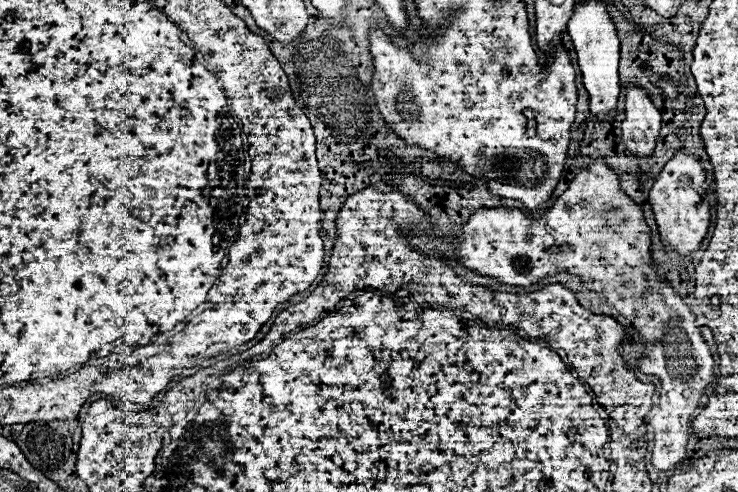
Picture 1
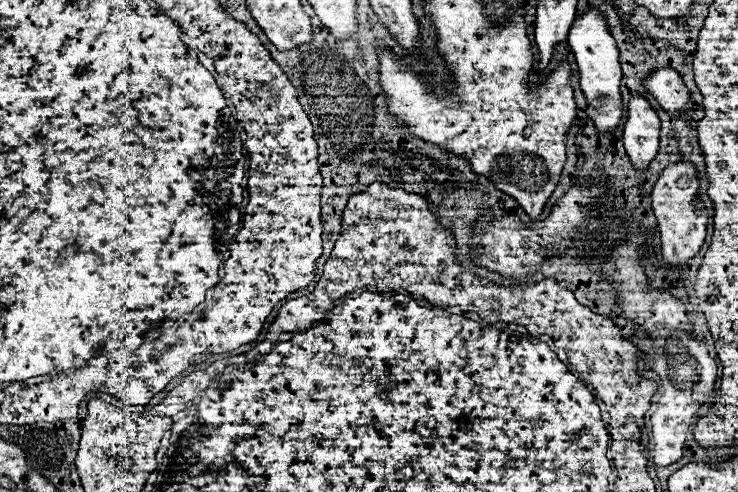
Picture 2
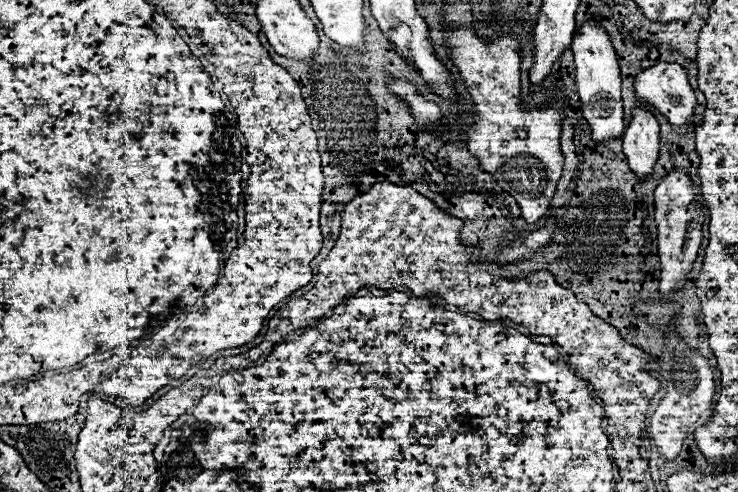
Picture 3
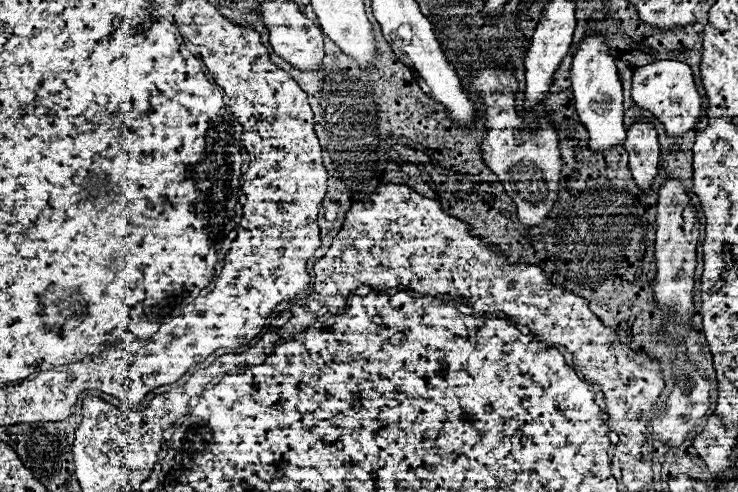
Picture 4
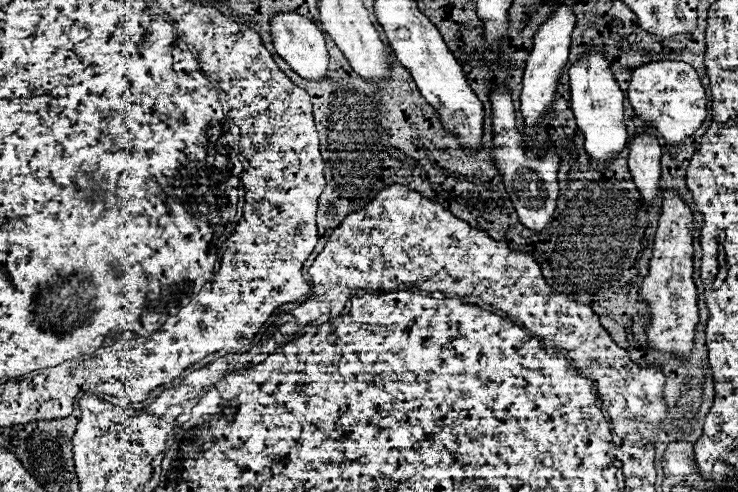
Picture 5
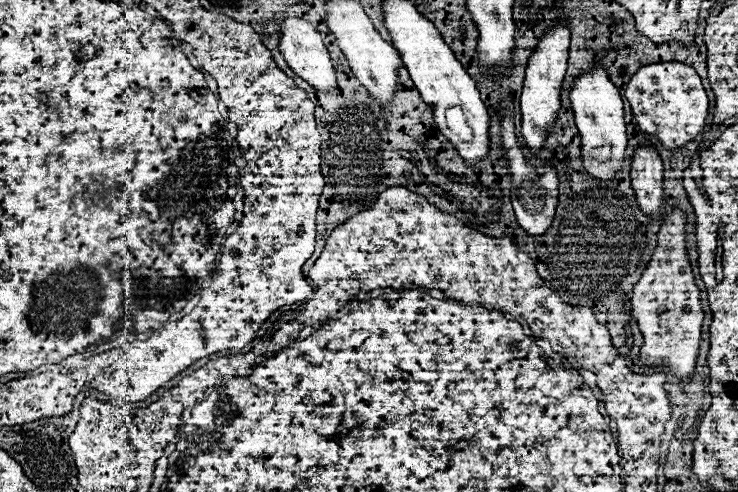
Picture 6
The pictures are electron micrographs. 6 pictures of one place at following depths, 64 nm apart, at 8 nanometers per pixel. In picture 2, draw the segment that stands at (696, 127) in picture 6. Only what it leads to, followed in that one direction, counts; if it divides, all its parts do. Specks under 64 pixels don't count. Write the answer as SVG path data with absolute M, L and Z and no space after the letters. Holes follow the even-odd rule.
M674 68L654 70L648 78L644 78L642 86L646 88L646 94L650 94L672 118L680 118L682 114L686 114L690 92L682 82L682 76Z

